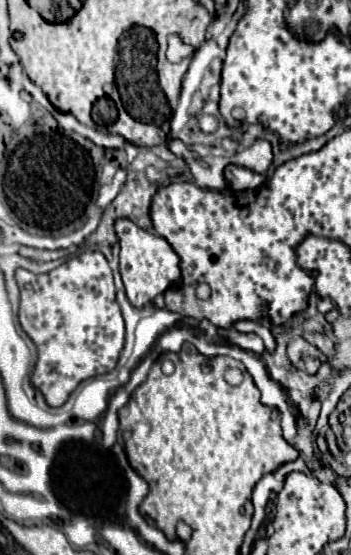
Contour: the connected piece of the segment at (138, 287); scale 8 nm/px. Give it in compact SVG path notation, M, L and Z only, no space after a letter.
M127 218L115 220L115 232L119 238L119 246L121 246L119 270L121 270L125 294L133 306L141 308L141 306L153 302L153 298L157 294L163 294L167 290L167 286L179 284L179 278L181 278L179 256L175 254L175 250L171 248L171 244L165 238L139 228L135 222L131 222Z

